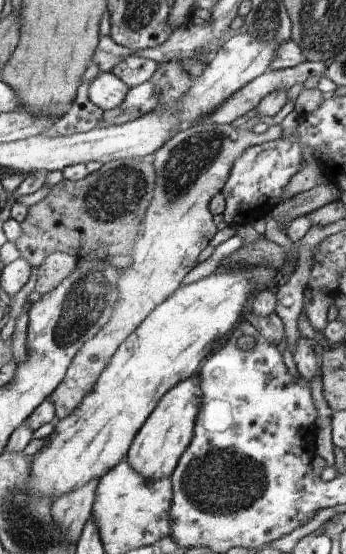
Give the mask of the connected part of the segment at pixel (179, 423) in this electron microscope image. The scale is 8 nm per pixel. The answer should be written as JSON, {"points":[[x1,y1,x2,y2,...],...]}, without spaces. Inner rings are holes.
{"points":[[198,375,172,388,137,433,127,456,127,462,149,480,171,478,185,450,192,443,201,402,203,402,203,388,201,388,201,378]]}

